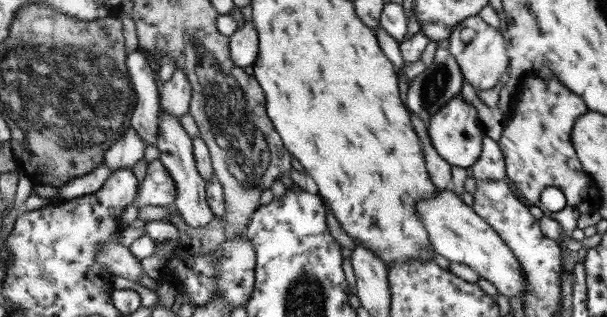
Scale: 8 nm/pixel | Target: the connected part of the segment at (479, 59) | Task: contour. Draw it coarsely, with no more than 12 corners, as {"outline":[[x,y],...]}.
{"outline":[[480,16],[447,41],[475,90],[505,83],[508,41]]}

